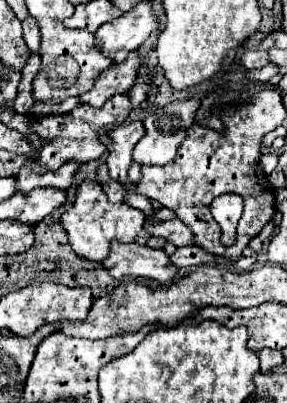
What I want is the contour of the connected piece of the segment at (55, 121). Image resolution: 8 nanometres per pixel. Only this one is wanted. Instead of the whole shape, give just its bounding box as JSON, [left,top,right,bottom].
[32,93,132,169]

